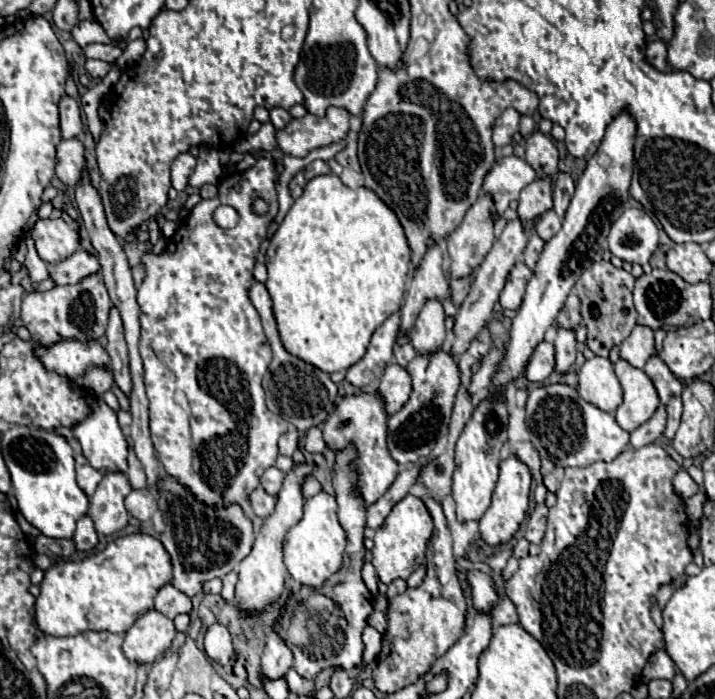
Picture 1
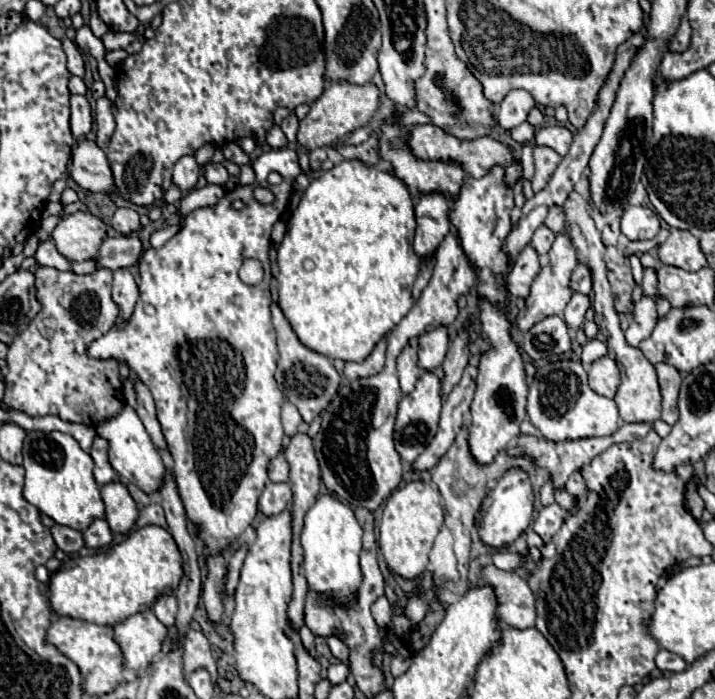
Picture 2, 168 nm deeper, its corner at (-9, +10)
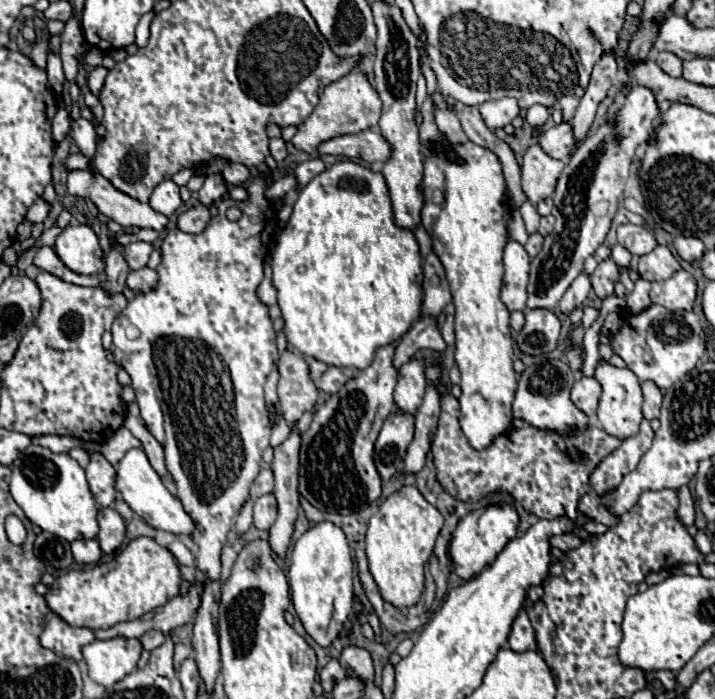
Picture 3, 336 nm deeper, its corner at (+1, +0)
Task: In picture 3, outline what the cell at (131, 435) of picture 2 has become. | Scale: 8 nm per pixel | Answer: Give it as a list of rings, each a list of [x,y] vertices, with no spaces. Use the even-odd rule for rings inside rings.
[[[131,448],[117,466],[117,478],[115,488],[121,494],[121,498],[129,504],[129,508],[139,514],[147,524],[153,528],[171,532],[171,534],[191,534],[195,524],[189,518],[189,514],[183,510],[183,504],[163,486],[157,472],[151,468],[145,452],[141,448]]]

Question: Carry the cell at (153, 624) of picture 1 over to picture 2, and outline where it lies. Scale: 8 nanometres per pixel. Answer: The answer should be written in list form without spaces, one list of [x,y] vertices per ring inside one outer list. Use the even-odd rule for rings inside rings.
[[[151,610],[137,612],[113,626],[115,642],[123,652],[123,666],[131,670],[147,668],[161,652],[161,642],[167,628],[155,618]]]

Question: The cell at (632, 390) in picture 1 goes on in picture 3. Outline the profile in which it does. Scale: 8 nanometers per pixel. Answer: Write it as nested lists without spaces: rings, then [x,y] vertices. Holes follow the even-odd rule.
[[[599,360],[595,378],[599,380],[599,384],[603,388],[603,394],[599,400],[599,410],[597,410],[597,418],[603,426],[603,430],[621,440],[635,436],[639,432],[639,424],[643,420],[643,412],[641,412],[643,396],[641,396],[641,384],[639,384],[637,376],[633,376],[633,372],[629,368],[617,368],[617,366],[609,364],[607,360]]]

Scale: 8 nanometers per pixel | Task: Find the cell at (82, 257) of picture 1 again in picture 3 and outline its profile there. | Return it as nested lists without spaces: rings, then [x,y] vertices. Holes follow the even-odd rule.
[[[131,242],[131,244],[123,246],[125,260],[127,260],[129,268],[131,270],[139,270],[139,268],[147,266],[147,260],[149,260],[151,250],[153,250],[153,246],[147,244],[147,242]]]

